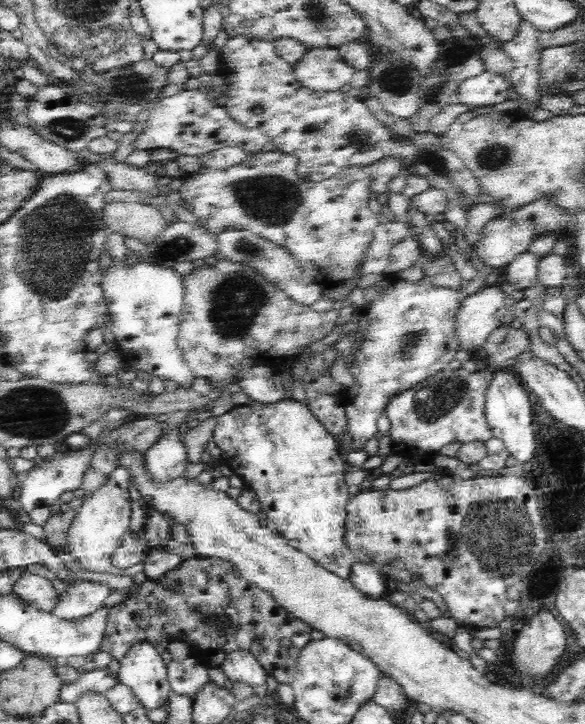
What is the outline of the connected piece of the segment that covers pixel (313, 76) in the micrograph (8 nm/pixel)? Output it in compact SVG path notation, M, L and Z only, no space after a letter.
M330 47L308 49L292 70L295 80L314 92L339 91L356 72L344 63L338 49Z

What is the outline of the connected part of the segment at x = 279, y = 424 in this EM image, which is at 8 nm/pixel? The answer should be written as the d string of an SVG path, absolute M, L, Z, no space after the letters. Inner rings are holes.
M290 398L272 404L252 401L234 406L217 417L211 438L221 450L222 463L241 478L245 488L252 489L257 494L260 501L257 513L260 524L288 540L288 545L312 557L321 568L349 580L352 566L361 558L346 545L348 530L345 522L351 496L348 494L348 484L344 481L344 455L334 436L311 413L307 405Z

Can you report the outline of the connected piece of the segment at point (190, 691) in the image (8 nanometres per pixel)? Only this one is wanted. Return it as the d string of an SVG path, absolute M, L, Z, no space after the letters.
M190 656L188 662L170 662L167 666L167 678L171 690L178 695L193 696L209 682L209 668L195 656Z

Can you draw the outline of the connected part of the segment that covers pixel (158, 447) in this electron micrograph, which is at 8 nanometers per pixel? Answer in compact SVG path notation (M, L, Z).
M178 427L160 437L153 447L144 452L144 458L148 474L156 482L182 476L188 464L188 452Z

